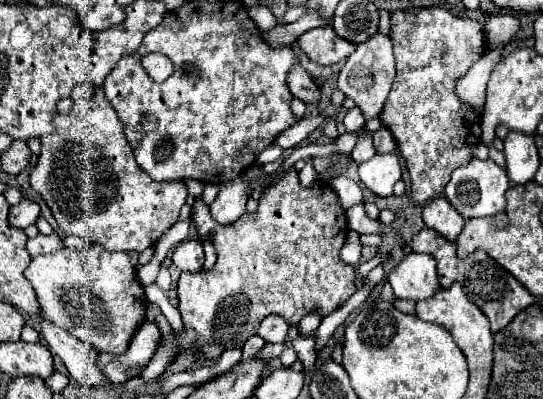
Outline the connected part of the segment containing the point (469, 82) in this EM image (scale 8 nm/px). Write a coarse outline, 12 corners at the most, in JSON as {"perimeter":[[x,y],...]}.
{"perimeter":[[505,46],[487,50],[457,84],[465,104],[483,112],[485,86]]}

